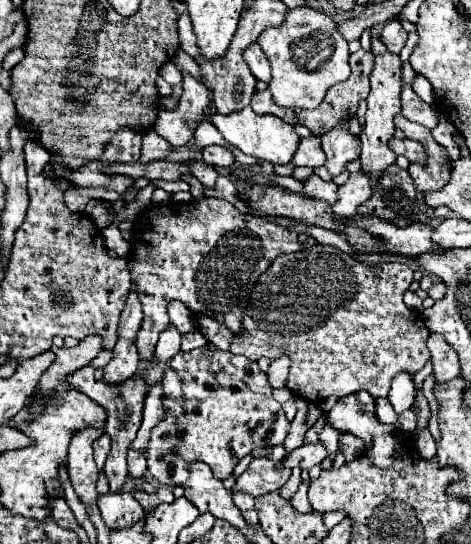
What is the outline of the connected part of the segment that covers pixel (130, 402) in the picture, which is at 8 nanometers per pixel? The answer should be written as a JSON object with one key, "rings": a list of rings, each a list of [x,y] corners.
{"rings":[[[82,367],[80,371],[76,371],[74,375],[68,377],[70,385],[80,389],[82,393],[86,393],[94,403],[102,405],[106,411],[106,433],[112,437],[112,451],[110,457],[106,459],[104,465],[104,473],[108,477],[110,483],[110,493],[120,493],[122,485],[126,481],[126,453],[128,453],[128,445],[134,441],[136,431],[140,427],[142,421],[142,405],[144,405],[144,395],[146,395],[146,385],[142,379],[130,377],[128,381],[120,383],[120,385],[108,385],[102,381],[102,369],[92,369],[92,367]]]}

